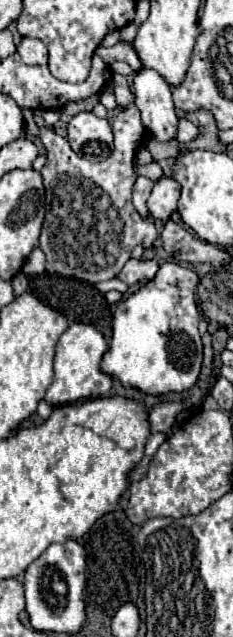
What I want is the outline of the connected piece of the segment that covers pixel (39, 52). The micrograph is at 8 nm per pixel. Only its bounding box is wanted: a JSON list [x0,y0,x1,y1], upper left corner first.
[17,38,47,66]

